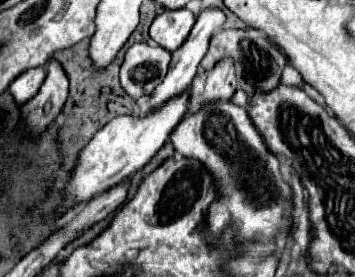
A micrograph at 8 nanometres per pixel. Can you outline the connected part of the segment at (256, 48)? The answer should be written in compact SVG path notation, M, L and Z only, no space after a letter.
M217 30L211 38L211 46L207 50L207 56L201 60L203 70L211 70L219 60L233 58L237 76L251 82L251 86L257 92L271 92L281 82L281 72L287 66L287 58L277 48L277 44L263 32L255 30Z

